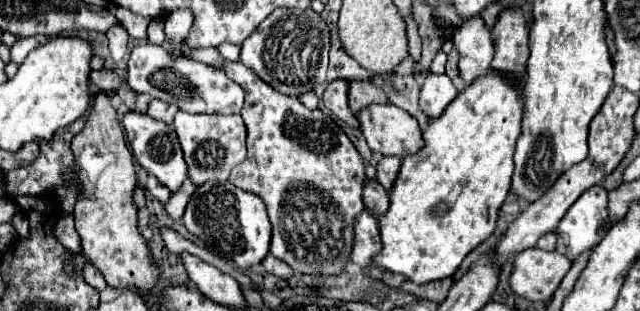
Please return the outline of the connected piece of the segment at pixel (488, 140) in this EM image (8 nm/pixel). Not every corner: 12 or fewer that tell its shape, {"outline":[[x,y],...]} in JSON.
{"outline":[[489,70],[423,130],[377,266],[453,276],[511,186],[523,84]]}

